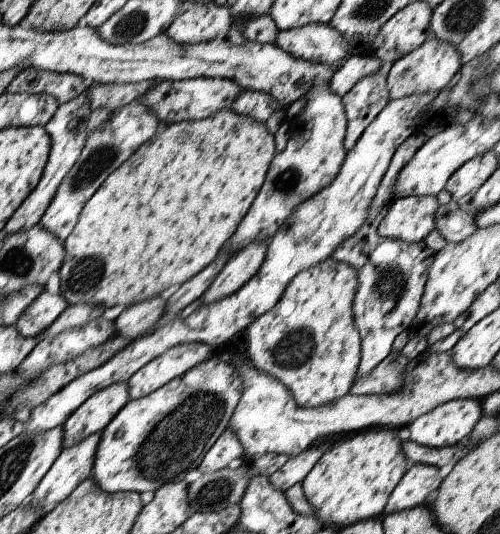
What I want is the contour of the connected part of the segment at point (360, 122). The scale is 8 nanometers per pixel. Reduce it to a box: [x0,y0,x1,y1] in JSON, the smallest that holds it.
[342,62,392,151]

